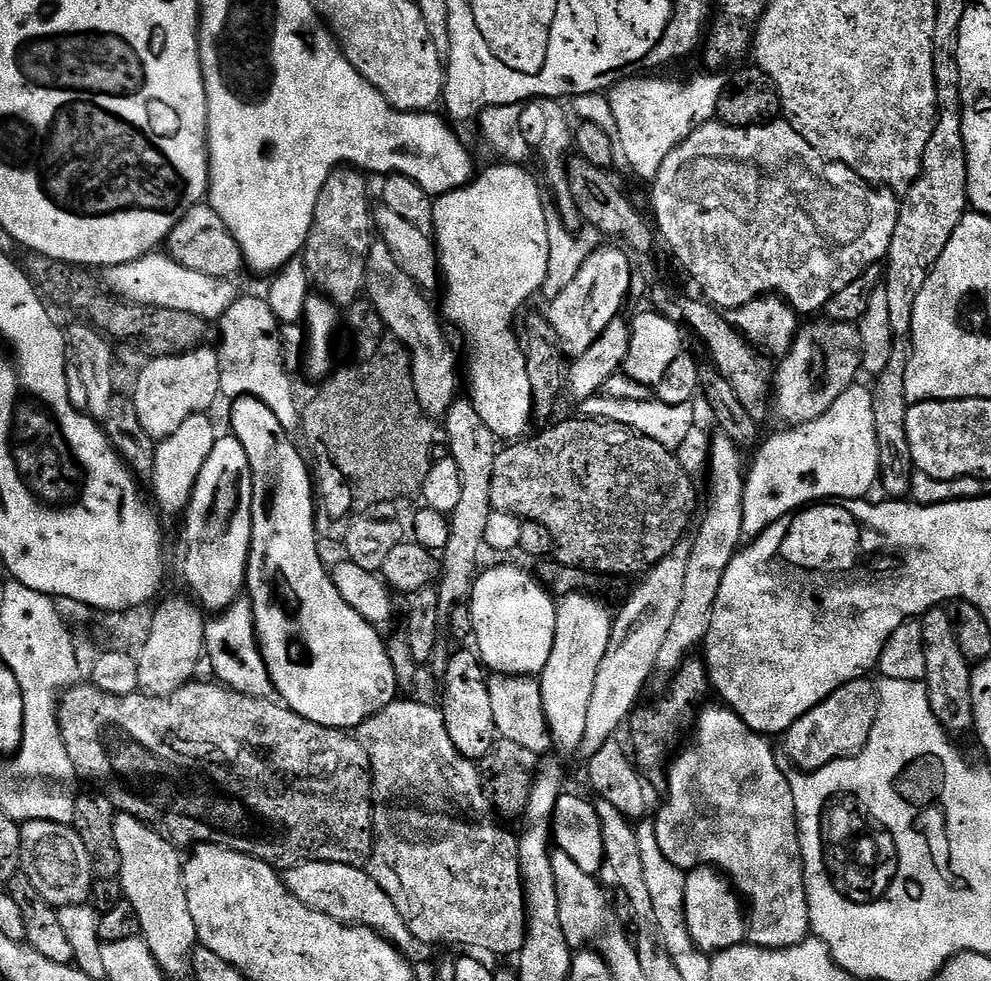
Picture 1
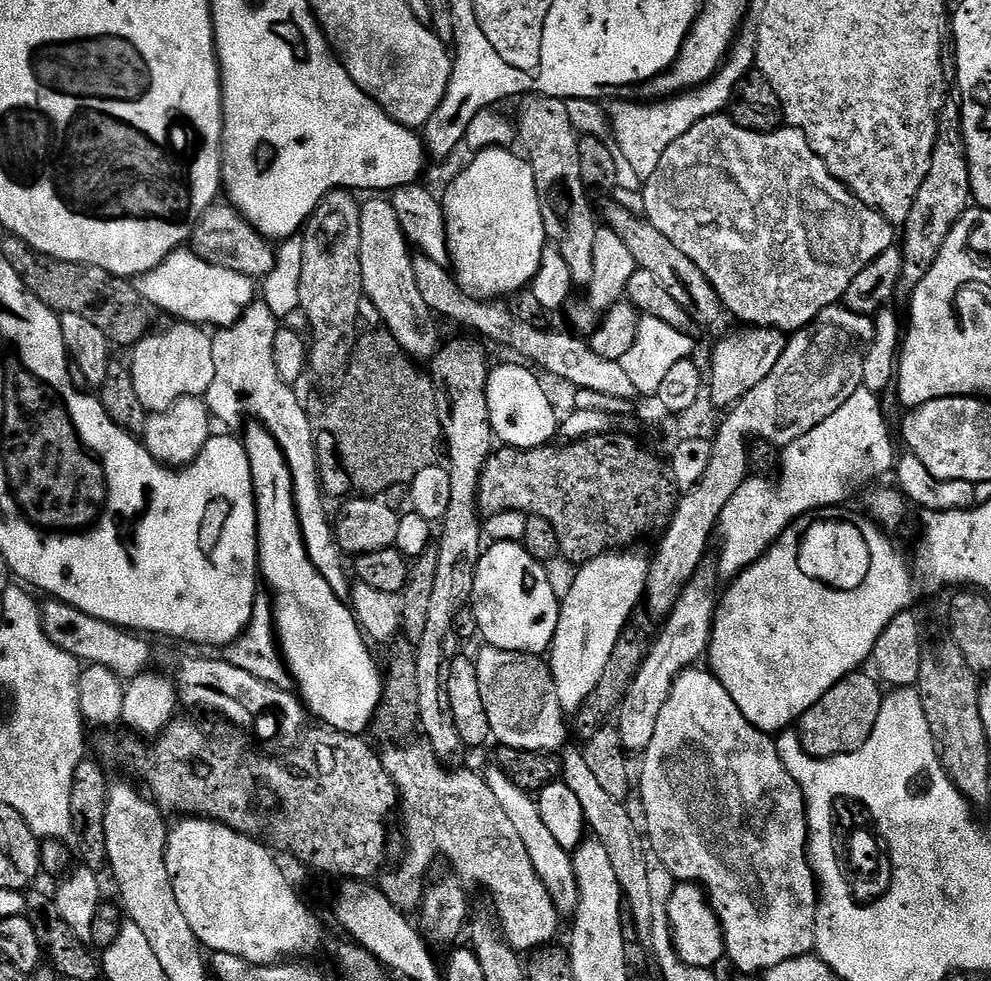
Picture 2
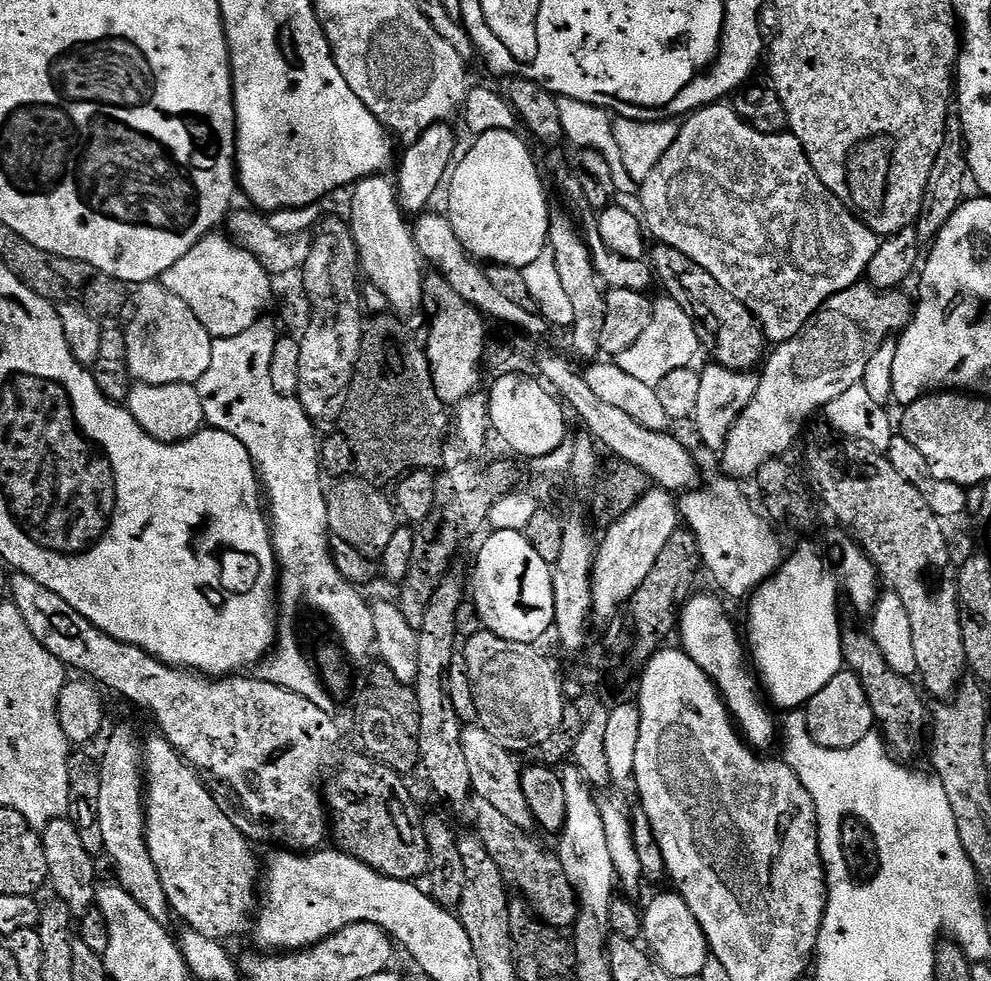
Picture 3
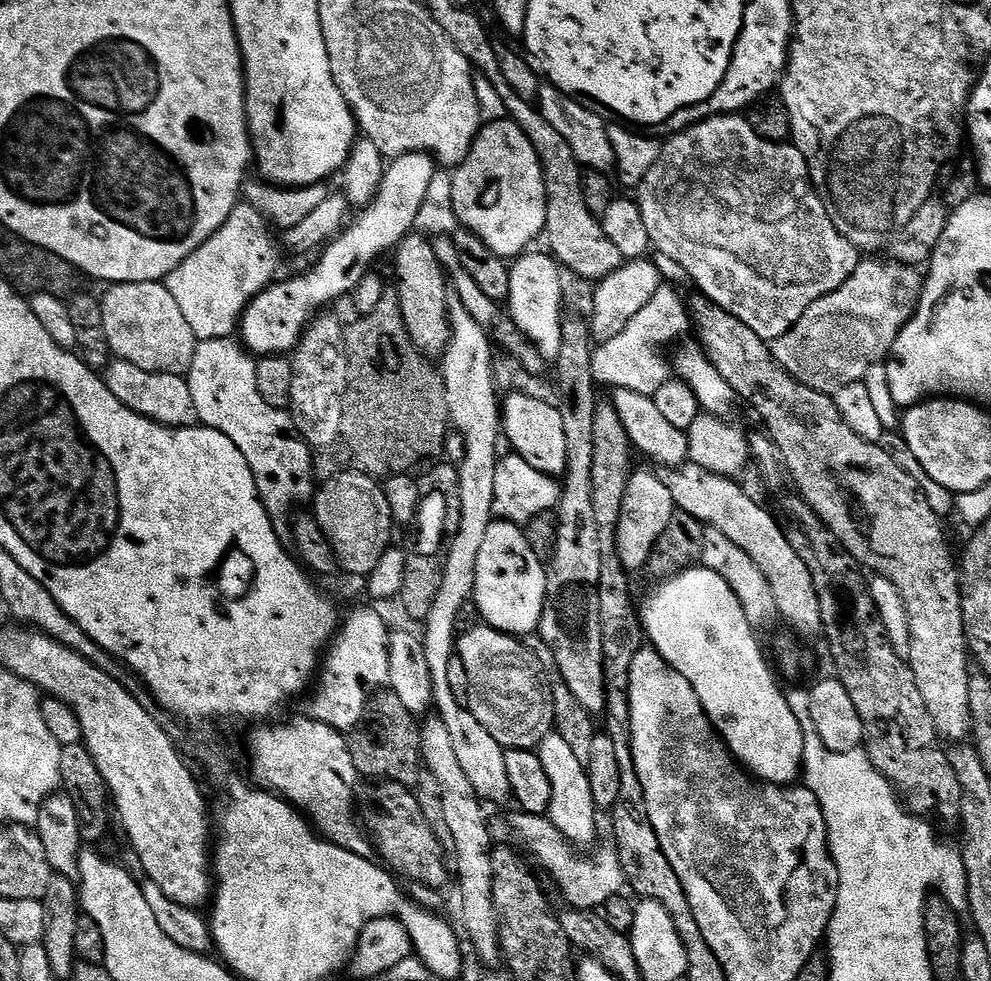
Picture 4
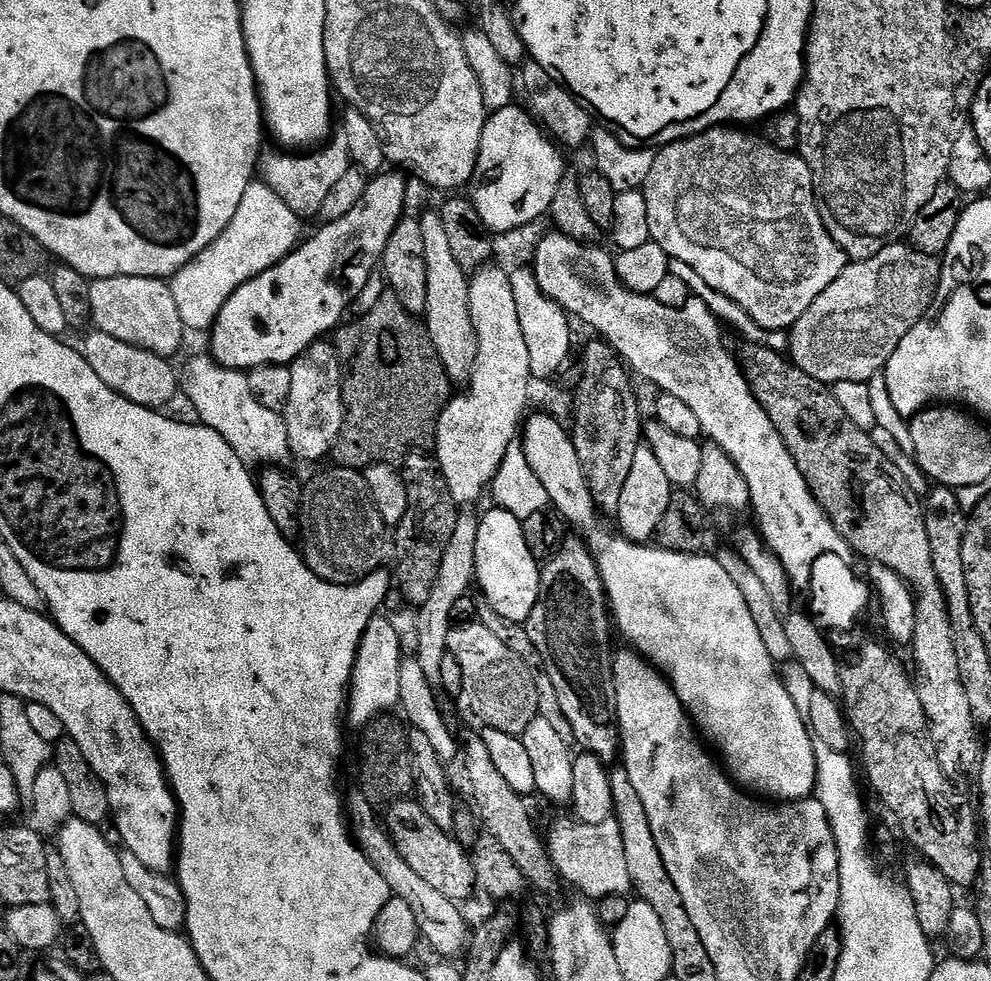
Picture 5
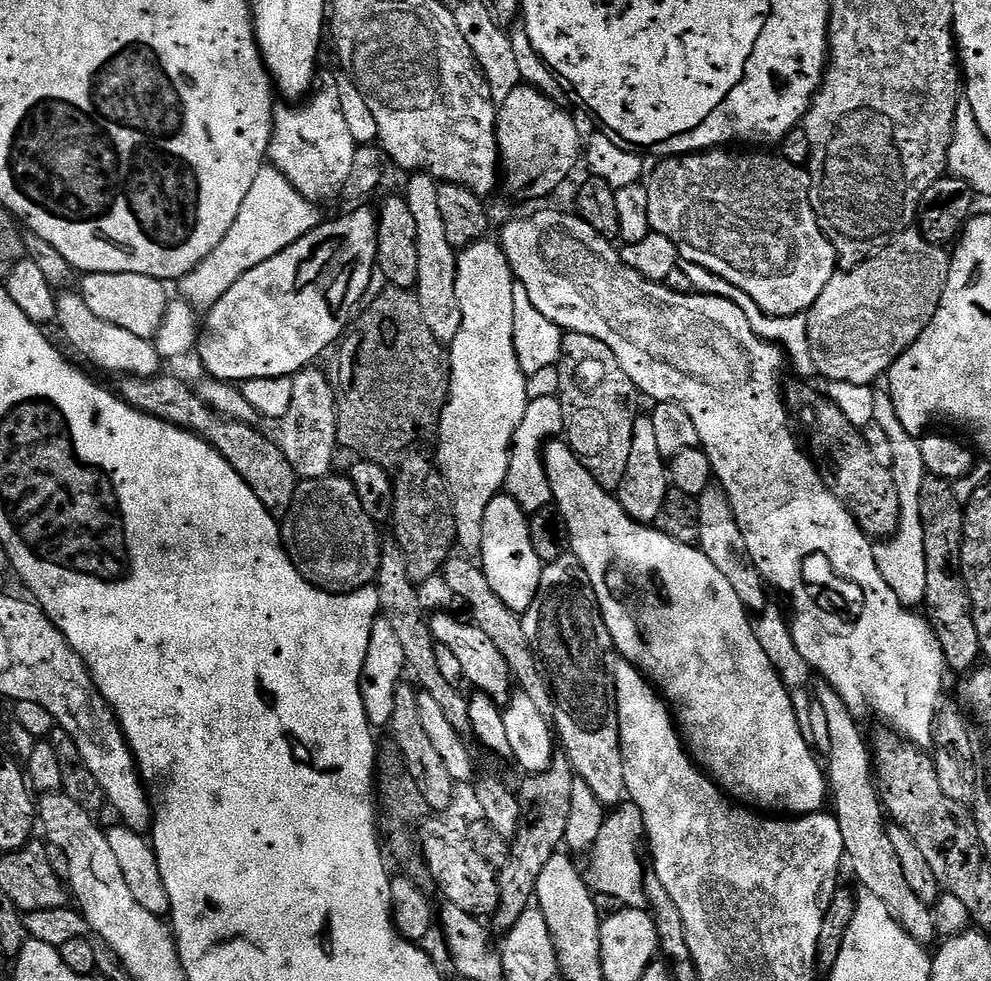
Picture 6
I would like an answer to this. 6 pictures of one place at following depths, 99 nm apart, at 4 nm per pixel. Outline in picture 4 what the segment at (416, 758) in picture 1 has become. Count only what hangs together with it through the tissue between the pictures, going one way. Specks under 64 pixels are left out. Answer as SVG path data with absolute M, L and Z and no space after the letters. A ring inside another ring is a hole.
M519 815L512 820L512 832L516 835L517 840L515 843L537 865L540 863L548 871L549 878L556 883L557 890L564 895L565 901L563 903L567 907L600 910L603 909L602 906L607 900L614 899L623 888L625 890L624 870L615 847L597 847L595 849L597 852L584 860L583 854L580 853L583 851L578 850L577 845L570 843L562 834L562 830L558 830L558 826L554 826L554 822L548 819L547 815Z

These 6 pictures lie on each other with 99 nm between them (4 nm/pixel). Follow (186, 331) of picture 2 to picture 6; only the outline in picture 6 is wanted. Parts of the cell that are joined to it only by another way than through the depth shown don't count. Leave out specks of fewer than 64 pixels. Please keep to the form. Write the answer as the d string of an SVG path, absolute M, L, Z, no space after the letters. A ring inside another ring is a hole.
M89 272L79 281L78 291L86 306L102 318L102 322L114 322L138 338L152 340L164 325L164 315L170 303L165 281L155 280L146 274L118 274L117 272Z

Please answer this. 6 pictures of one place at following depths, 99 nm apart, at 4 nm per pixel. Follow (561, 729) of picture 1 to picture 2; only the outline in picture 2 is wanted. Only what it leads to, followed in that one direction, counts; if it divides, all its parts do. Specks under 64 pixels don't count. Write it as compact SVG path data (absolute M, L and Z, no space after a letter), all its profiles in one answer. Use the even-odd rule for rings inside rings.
M609 550L604 555L594 558L590 562L579 565L575 569L576 577L568 588L568 593L563 593L560 601L560 617L558 630L552 639L550 649L550 667L554 678L554 690L558 690L558 702L565 714L575 714L586 702L598 686L602 678L602 670L606 670L606 662L610 662L610 654L614 654L614 646L623 634L632 611L641 607L644 595L644 586L648 581L649 557L643 556L636 550Z

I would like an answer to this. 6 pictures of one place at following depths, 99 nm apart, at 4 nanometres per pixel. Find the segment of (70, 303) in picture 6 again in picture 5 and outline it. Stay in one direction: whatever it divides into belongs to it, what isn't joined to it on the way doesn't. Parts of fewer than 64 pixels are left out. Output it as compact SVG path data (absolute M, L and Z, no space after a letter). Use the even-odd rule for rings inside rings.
M95 330L89 332L82 345L84 357L86 362L90 362L94 374L98 374L98 378L102 378L102 382L106 382L110 390L138 406L153 410L167 409L167 404L175 398L176 392L178 396L182 380L171 359L135 348L126 342L118 342L118 338L110 338L110 334L102 334Z

